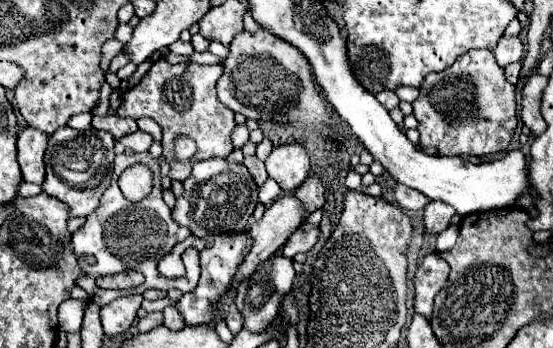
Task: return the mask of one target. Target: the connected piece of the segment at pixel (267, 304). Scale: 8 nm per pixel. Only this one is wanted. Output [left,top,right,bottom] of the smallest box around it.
[235,256,295,332]

